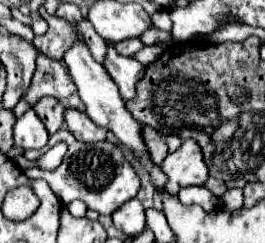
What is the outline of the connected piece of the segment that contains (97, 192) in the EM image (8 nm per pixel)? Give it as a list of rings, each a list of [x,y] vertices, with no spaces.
[[[59,129],[55,135],[49,137],[47,147],[53,147],[55,143],[65,141],[69,145],[69,151],[63,159],[63,163],[55,171],[41,171],[41,169],[27,169],[25,175],[29,179],[45,179],[53,193],[63,201],[75,201],[81,199],[89,209],[97,211],[99,215],[111,215],[115,209],[119,209],[125,201],[133,199],[139,191],[139,177],[135,169],[123,159],[123,153],[117,145],[101,141],[101,143],[81,143],[77,141],[67,129]]]

